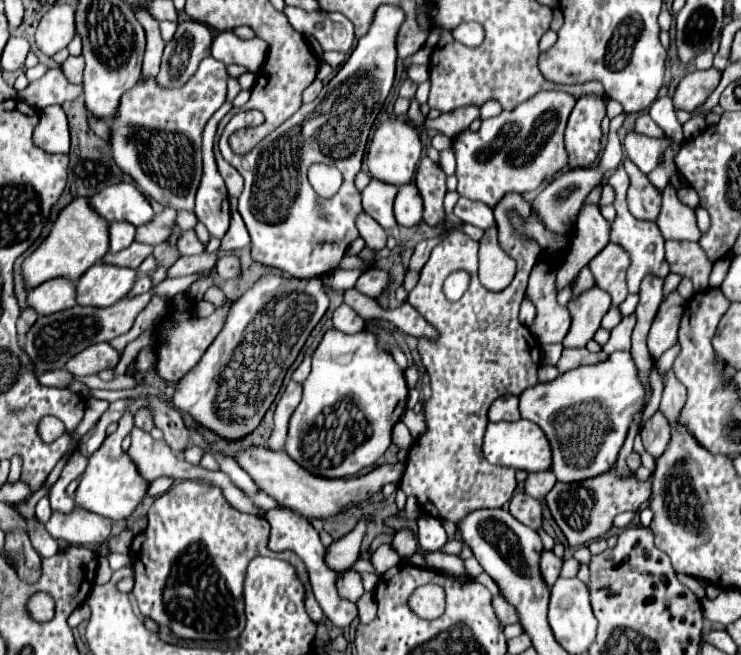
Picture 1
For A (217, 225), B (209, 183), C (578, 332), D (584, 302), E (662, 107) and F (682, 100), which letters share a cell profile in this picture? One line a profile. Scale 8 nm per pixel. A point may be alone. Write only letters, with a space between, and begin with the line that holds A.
A B
C D
E
F

